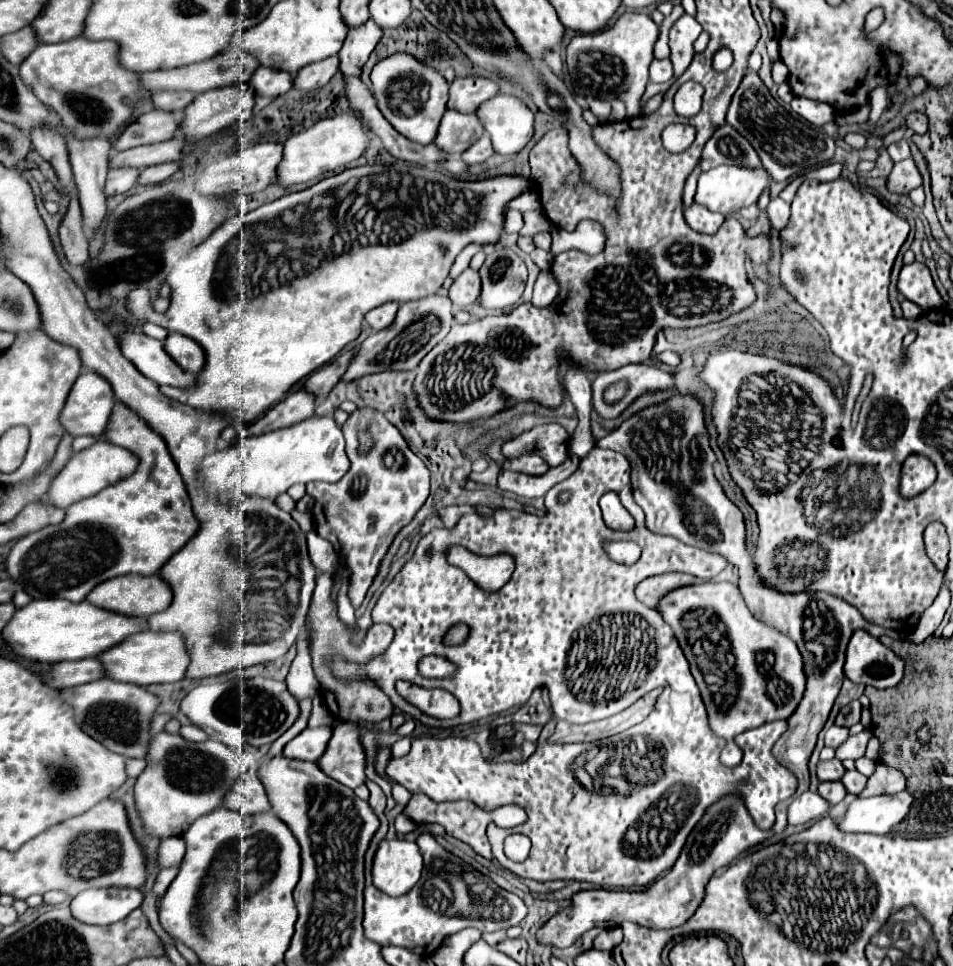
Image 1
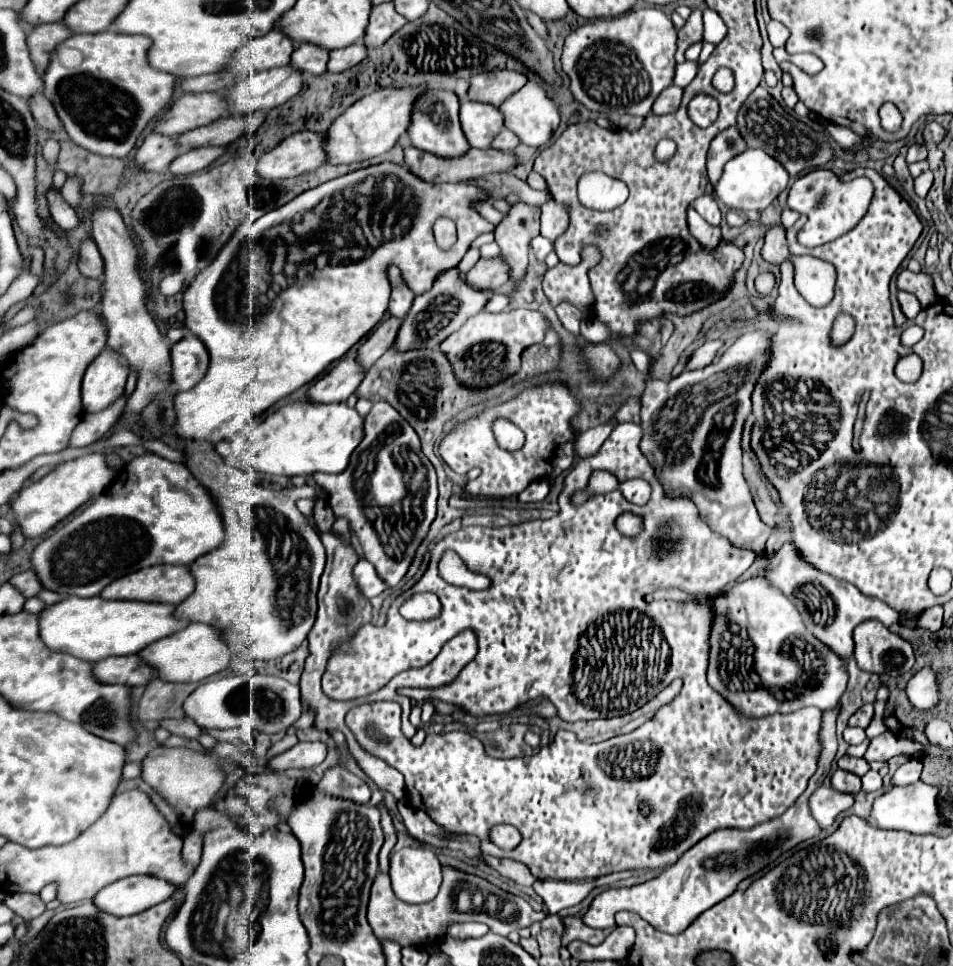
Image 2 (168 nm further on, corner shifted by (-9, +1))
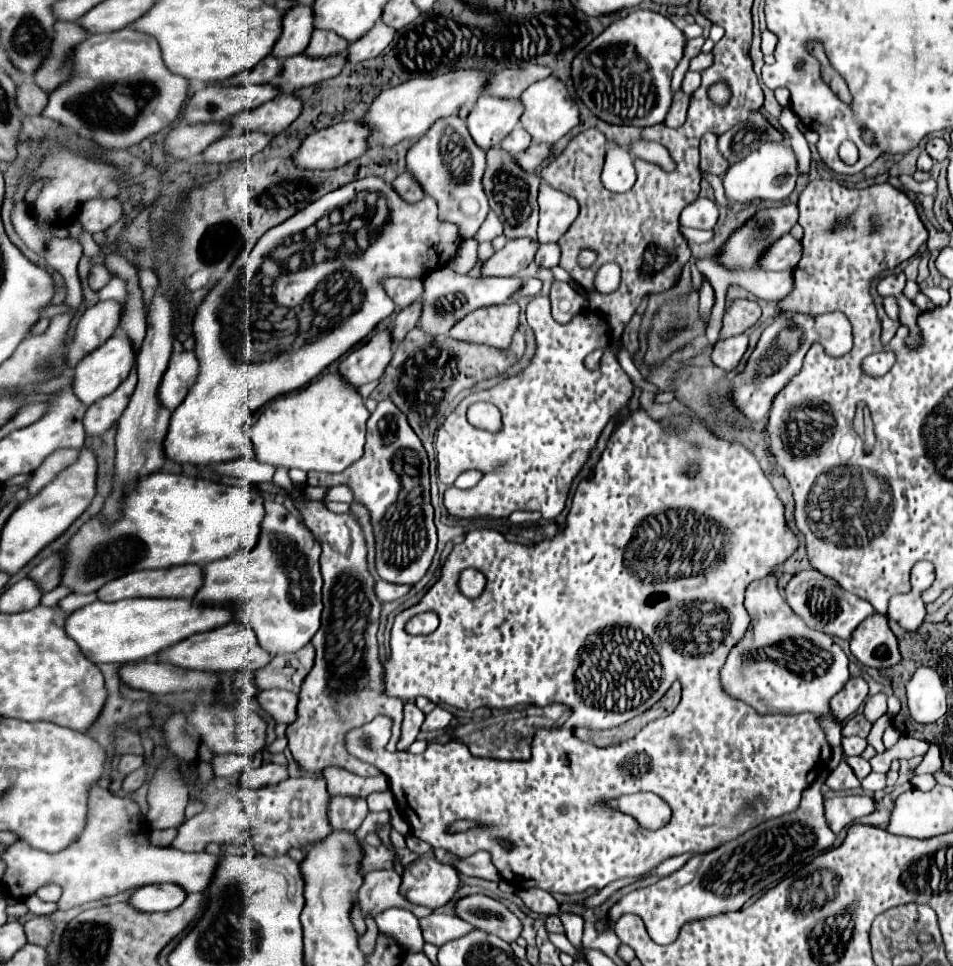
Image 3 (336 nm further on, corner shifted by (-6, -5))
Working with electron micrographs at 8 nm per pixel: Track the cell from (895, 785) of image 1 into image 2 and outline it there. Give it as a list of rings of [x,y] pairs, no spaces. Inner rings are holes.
[[[912,757],[912,761],[900,765],[900,769],[894,773],[892,783],[894,785],[910,785],[920,779],[922,773],[922,757]]]

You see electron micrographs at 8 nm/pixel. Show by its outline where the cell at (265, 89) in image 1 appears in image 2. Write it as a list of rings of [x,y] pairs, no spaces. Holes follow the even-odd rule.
[[[300,43],[296,51],[292,53],[290,65],[296,65],[296,69],[304,69],[304,73],[312,75],[322,75],[326,71],[328,63],[328,49],[320,49],[314,43]]]

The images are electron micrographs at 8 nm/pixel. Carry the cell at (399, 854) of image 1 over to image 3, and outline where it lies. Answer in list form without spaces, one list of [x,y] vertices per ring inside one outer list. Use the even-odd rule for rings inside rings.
[[[423,855],[403,867],[401,895],[411,903],[439,909],[453,901],[459,875],[451,865],[439,863],[433,855]]]

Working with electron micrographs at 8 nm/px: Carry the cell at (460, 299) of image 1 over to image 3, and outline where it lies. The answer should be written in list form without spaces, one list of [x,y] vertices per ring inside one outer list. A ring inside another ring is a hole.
[[[529,239],[507,241],[501,251],[481,263],[483,277],[513,277],[525,269],[535,255],[537,243]]]

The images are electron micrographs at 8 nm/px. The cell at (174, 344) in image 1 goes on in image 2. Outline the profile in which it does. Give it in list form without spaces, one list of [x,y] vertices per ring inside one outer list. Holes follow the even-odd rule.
[[[186,335],[170,351],[170,375],[178,391],[192,389],[208,369],[208,351],[194,335]]]

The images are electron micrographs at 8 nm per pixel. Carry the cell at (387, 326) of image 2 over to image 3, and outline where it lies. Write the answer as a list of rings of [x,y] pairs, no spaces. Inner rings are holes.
[[[419,301],[411,303],[409,307],[405,307],[403,311],[397,313],[395,323],[393,323],[393,327],[389,329],[393,343],[399,343],[399,341],[407,335],[407,331],[411,331],[411,329],[417,325],[419,313],[421,313],[421,303],[419,303]]]

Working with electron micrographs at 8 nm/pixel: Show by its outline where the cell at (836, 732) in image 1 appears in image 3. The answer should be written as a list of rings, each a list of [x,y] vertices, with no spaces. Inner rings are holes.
[[[843,737],[841,741],[845,755],[861,755],[867,747],[867,741],[863,737]]]

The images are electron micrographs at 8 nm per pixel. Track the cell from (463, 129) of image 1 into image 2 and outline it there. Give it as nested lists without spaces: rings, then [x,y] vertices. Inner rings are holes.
[[[464,101],[460,107],[460,123],[472,147],[488,149],[504,127],[504,115],[494,105]]]

